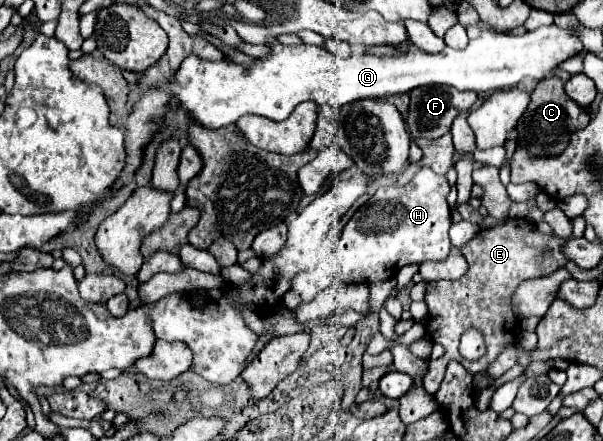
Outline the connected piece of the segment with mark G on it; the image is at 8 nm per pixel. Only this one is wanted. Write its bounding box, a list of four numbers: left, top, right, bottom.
[110,20,584,194]

